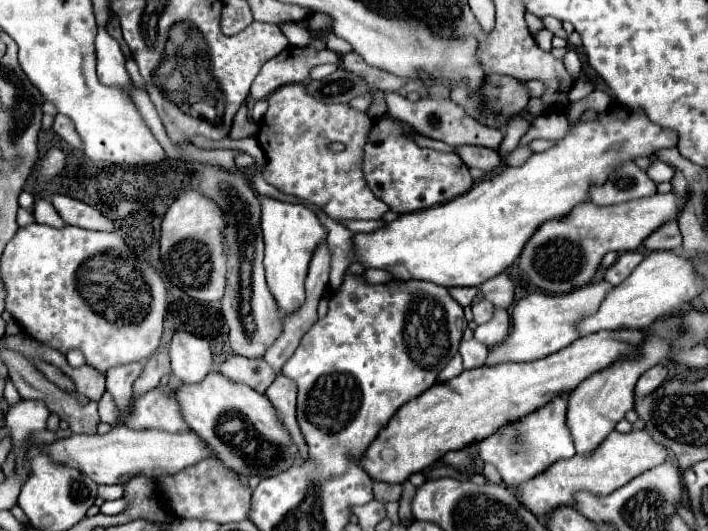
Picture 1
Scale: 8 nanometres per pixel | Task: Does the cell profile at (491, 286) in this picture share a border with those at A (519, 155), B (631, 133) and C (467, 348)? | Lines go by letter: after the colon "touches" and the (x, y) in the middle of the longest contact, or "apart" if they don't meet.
A: apart
B: touches (491, 278)
C: apart

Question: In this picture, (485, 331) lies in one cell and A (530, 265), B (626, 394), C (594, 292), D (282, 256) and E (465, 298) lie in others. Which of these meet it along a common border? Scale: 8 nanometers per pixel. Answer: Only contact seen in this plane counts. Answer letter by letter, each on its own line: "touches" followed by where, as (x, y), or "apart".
A: apart
B: apart
C: touches (506, 337)
D: apart
E: apart

